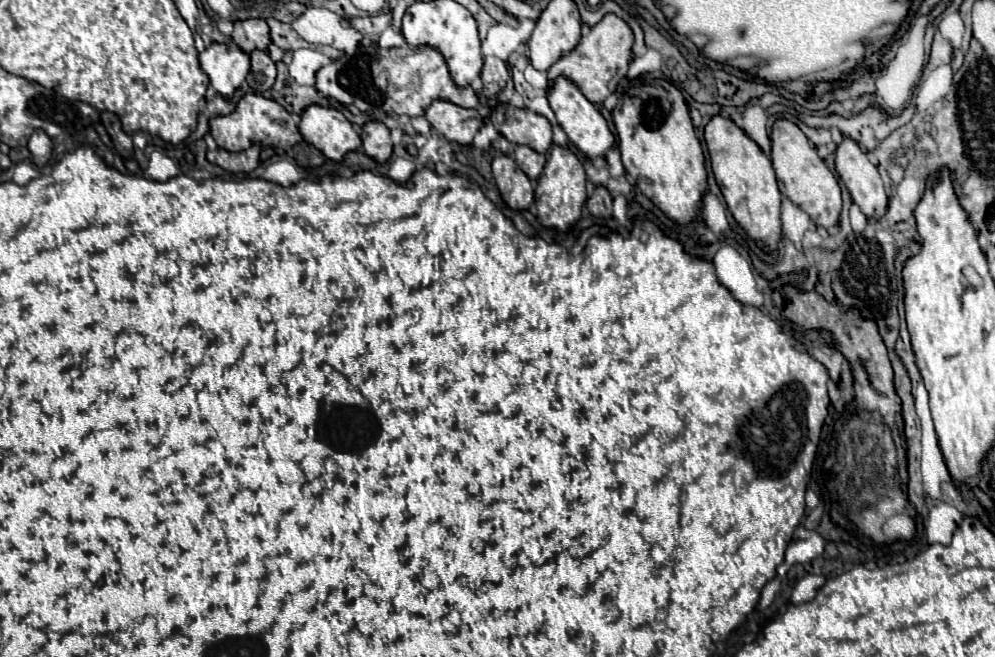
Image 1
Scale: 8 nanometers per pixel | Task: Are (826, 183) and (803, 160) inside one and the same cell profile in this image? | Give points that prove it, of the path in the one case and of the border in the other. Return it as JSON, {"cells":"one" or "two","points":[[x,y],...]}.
{"cells":"one","points":[[814,173]]}

